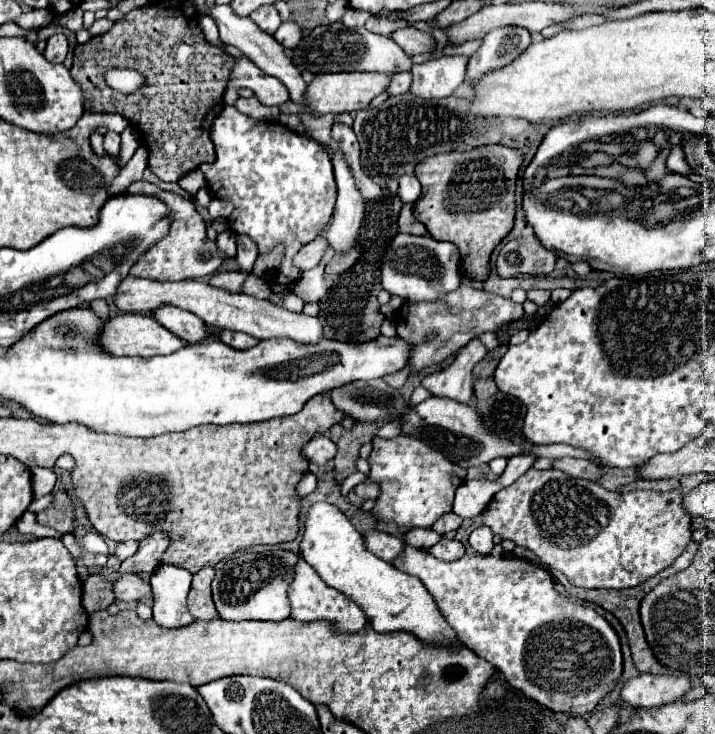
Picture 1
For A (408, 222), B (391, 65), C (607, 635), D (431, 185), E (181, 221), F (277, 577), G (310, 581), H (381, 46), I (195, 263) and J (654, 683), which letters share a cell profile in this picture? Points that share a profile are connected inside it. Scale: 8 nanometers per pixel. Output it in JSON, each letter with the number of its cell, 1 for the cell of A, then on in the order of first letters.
{"A":1,"B":2,"C":3,"D":4,"E":5,"F":6,"G":7,"H":2,"I":5,"J":8}

